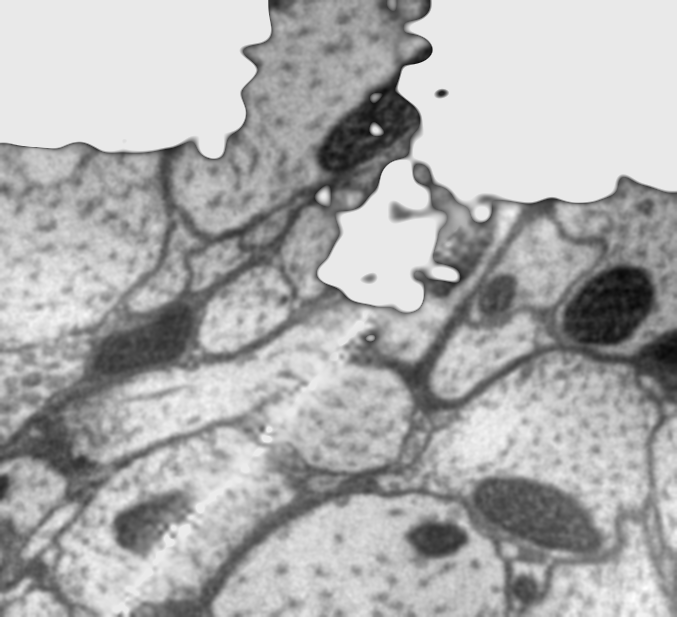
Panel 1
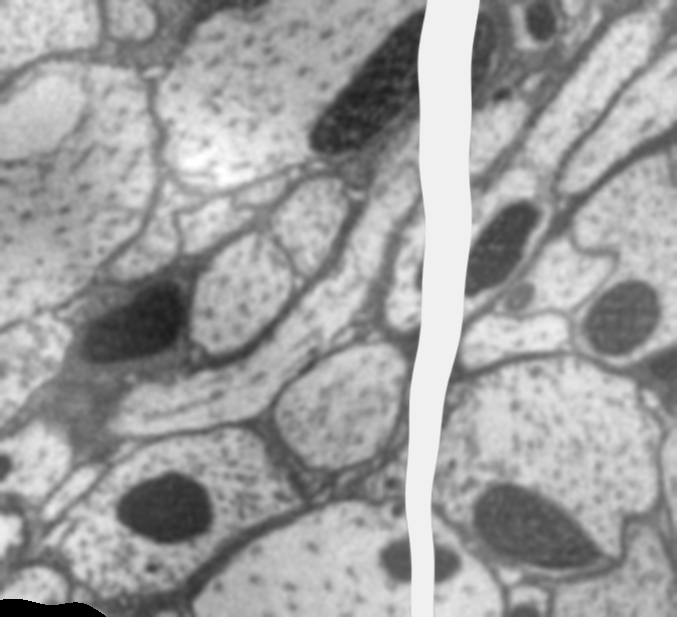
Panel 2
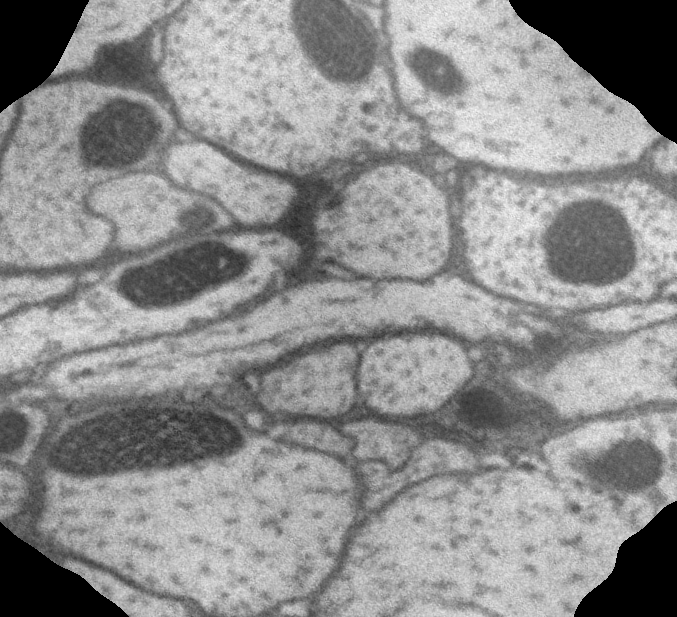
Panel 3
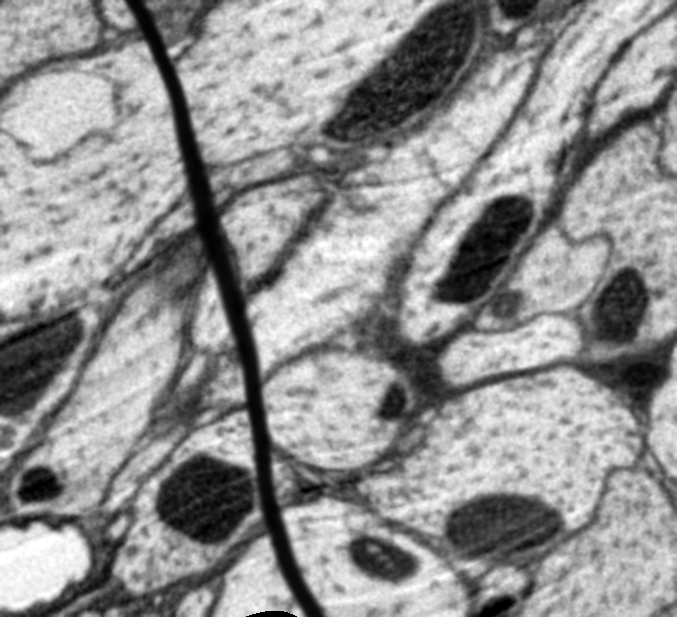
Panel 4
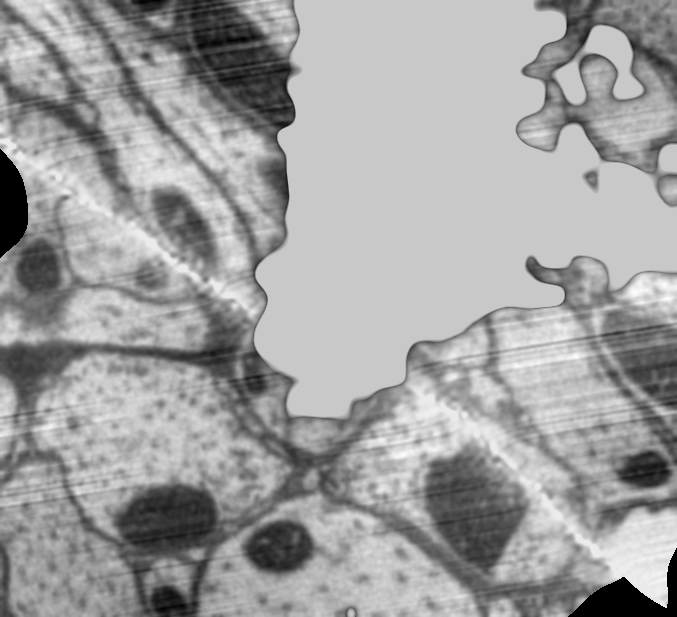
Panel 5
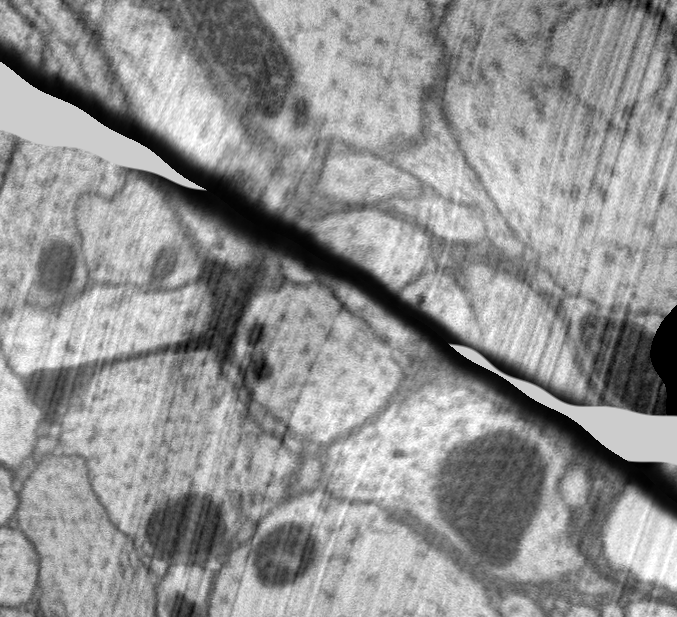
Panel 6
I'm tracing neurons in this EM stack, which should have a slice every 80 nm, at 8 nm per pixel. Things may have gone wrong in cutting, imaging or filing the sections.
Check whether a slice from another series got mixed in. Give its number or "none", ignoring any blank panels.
none

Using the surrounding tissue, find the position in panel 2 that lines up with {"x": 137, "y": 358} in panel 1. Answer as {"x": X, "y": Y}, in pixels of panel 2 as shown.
{"x": 123, "y": 350}

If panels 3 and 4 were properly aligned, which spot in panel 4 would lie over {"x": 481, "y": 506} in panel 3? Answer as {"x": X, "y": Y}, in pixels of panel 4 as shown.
{"x": 118, "y": 224}

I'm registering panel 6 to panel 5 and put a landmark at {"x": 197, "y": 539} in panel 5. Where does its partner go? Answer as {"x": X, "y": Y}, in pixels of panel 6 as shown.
{"x": 205, "y": 548}

